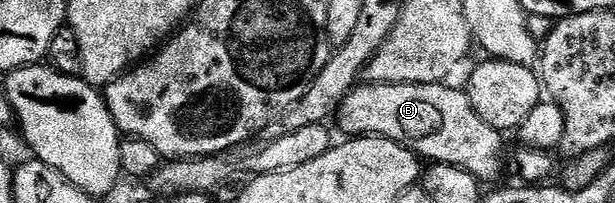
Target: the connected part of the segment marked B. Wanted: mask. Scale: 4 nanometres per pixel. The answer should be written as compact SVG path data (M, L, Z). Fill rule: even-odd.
M361 83L354 87L341 102L335 122L350 138L362 135L386 137L407 147L426 162L447 163L475 175L482 183L497 181L505 169L505 141L502 130L491 127L475 111L464 88L452 89L449 83L433 85L380 85Z

